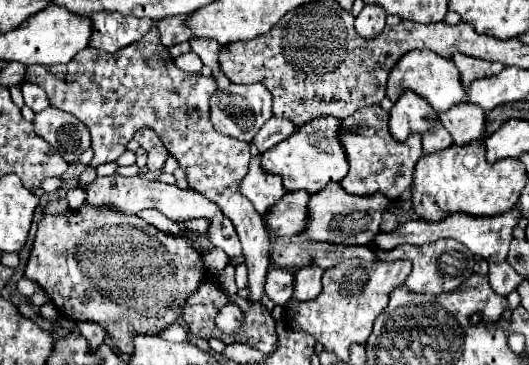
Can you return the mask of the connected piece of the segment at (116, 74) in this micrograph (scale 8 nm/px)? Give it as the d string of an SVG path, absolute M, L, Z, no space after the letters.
M154 25L138 43L132 43L114 55L90 51L90 47L86 47L68 65L28 67L24 81L42 87L52 107L74 115L88 127L94 149L90 167L116 161L138 129L154 129L168 153L184 169L188 185L212 199L234 223L248 267L248 301L258 303L262 299L264 279L270 267L272 237L264 219L240 193L240 181L248 173L250 145L218 133L210 123L210 97L218 89L214 77L180 71L174 65L170 51L160 43L160 33Z

